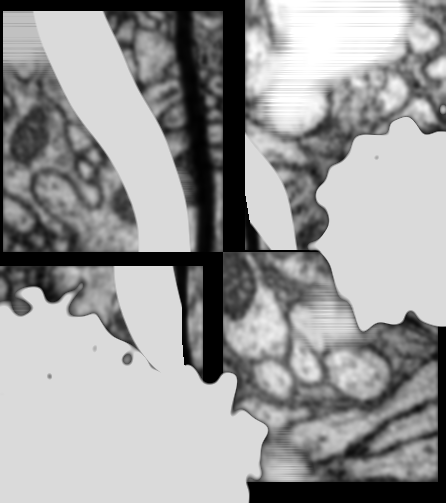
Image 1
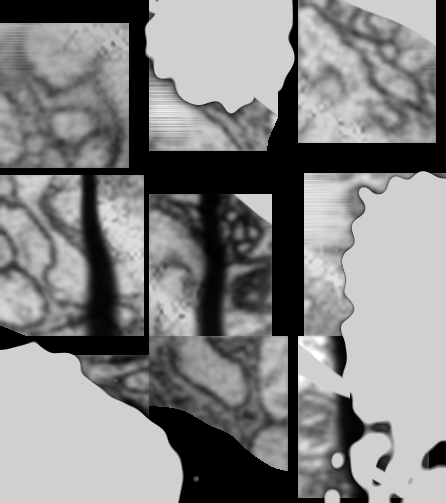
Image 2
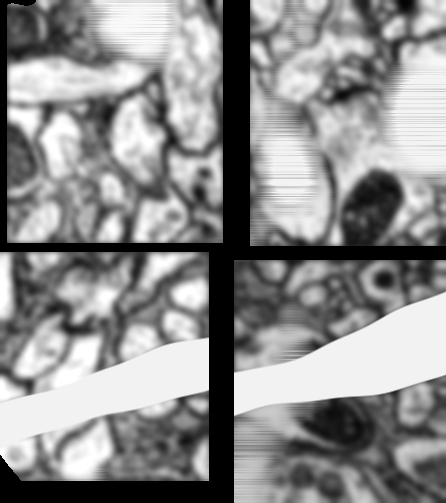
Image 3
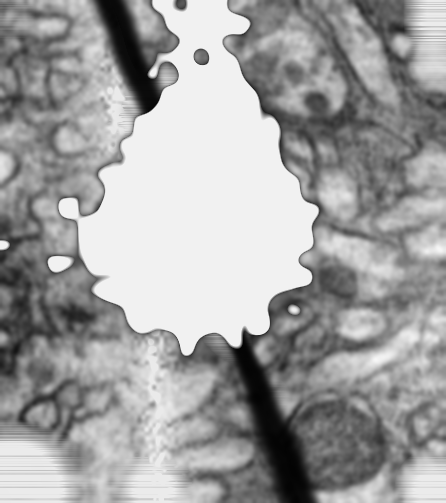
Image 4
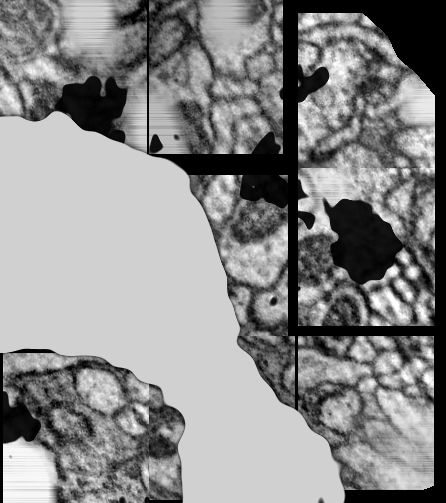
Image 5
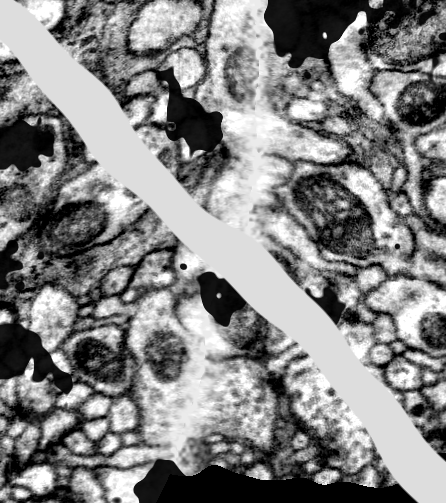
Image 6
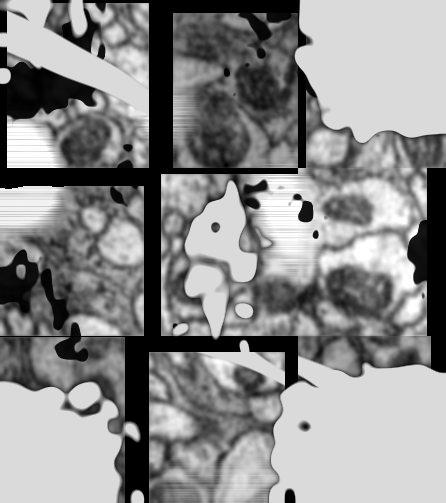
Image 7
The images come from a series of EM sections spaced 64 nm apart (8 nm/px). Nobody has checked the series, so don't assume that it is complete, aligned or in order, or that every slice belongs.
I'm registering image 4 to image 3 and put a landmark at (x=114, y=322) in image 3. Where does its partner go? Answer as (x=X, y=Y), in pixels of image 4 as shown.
(x=340, y=224)

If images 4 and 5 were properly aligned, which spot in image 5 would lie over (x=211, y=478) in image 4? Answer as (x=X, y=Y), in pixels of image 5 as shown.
(x=123, y=16)

